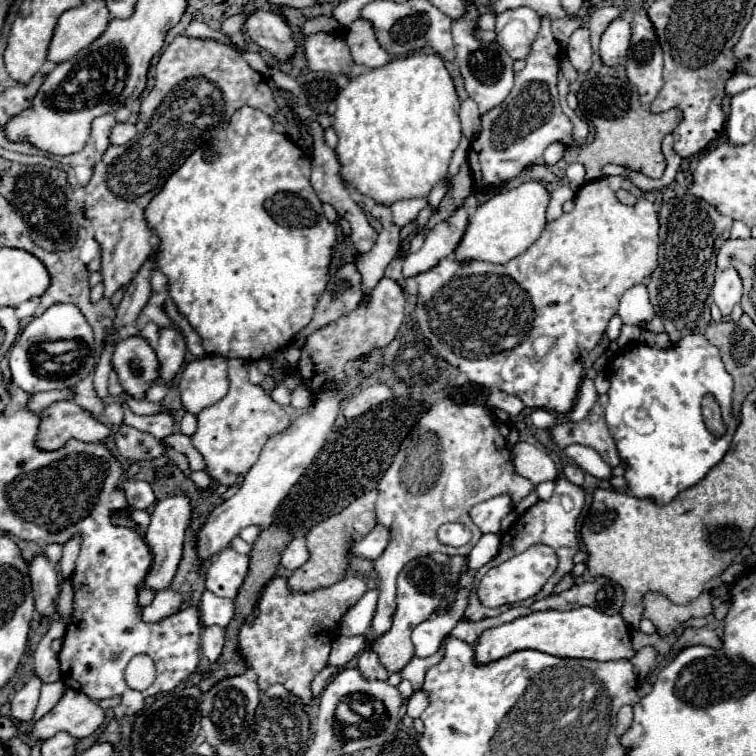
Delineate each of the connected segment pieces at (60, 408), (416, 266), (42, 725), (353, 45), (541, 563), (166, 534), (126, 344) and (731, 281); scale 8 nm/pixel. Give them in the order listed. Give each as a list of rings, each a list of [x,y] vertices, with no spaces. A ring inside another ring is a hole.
[[[54,402],[40,414],[40,434],[36,446],[42,450],[56,450],[66,444],[66,440],[76,438],[82,442],[102,442],[110,436],[110,428],[82,410],[76,402]]]
[[[460,208],[452,218],[430,230],[426,234],[424,246],[416,254],[406,256],[402,268],[404,278],[414,278],[422,272],[428,272],[440,260],[452,256],[466,234],[466,226],[468,226],[468,214],[464,208]]]
[[[72,688],[66,690],[64,698],[42,718],[36,722],[32,736],[48,740],[54,734],[66,730],[76,740],[90,736],[104,722],[104,710],[90,702],[82,692]]]
[[[358,18],[344,28],[344,40],[352,52],[356,64],[378,68],[390,62],[390,54],[378,44],[372,22]]]
[[[542,544],[532,546],[526,552],[488,570],[488,574],[482,578],[478,586],[478,598],[484,606],[504,606],[512,602],[522,602],[526,598],[536,596],[544,588],[548,578],[556,574],[556,568],[558,568],[558,558],[550,546],[542,546]]]
[[[186,494],[166,496],[164,500],[156,502],[156,508],[152,512],[152,522],[146,530],[146,542],[152,548],[152,556],[154,556],[150,572],[146,574],[146,580],[144,580],[146,586],[150,586],[154,590],[164,590],[172,584],[172,578],[182,560],[184,538],[186,538],[186,528],[190,526],[190,518],[192,518],[192,504]]]
[[[128,336],[114,344],[112,368],[118,374],[122,390],[136,400],[144,400],[146,390],[160,378],[156,352],[142,336]]]
[[[736,268],[720,270],[712,286],[712,298],[714,298],[714,304],[720,308],[720,312],[724,316],[730,316],[734,304],[740,302],[740,296],[742,296],[742,280]]]

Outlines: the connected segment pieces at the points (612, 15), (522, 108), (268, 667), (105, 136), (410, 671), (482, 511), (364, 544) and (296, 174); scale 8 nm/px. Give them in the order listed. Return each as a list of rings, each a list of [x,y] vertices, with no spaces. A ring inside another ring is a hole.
[[[604,6],[604,8],[598,8],[598,10],[592,12],[592,16],[588,20],[588,30],[590,30],[590,42],[592,42],[594,52],[598,52],[600,36],[608,28],[608,24],[612,20],[616,20],[618,16],[622,16],[622,14],[626,14],[624,6]]]
[[[542,18],[542,28],[526,56],[524,70],[516,72],[508,98],[482,116],[482,130],[470,146],[468,164],[476,186],[502,186],[524,168],[544,164],[544,150],[552,142],[572,144],[572,122],[562,112],[558,96],[558,56],[560,44],[550,32],[550,20]]]
[[[286,576],[272,578],[258,602],[256,620],[242,626],[238,640],[240,654],[258,674],[260,690],[266,690],[272,684],[284,684],[306,704],[312,702],[314,694],[310,684],[314,676],[328,666],[328,654],[332,640],[336,638],[336,626],[366,590],[366,582],[358,576],[346,576],[340,582],[314,592],[294,592],[288,586]]]
[[[112,114],[98,116],[92,122],[92,140],[98,152],[106,152],[110,148],[110,132],[114,126],[116,126],[116,120]]]
[[[440,648],[434,656],[428,656],[428,658],[412,658],[410,664],[400,670],[400,676],[406,678],[406,680],[410,680],[414,690],[420,690],[422,684],[424,684],[424,674],[426,674],[426,670],[428,670],[430,666],[434,666],[434,664],[440,662],[442,652],[444,652],[444,648]]]
[[[500,494],[494,496],[486,502],[480,502],[470,510],[472,522],[482,530],[482,532],[500,532],[500,520],[514,510],[512,496],[510,494]]]
[[[376,524],[376,528],[368,536],[352,544],[352,554],[376,560],[382,556],[384,548],[388,546],[388,540],[390,540],[390,528],[386,528],[384,524]]]
[[[242,106],[240,110],[234,112],[224,136],[220,140],[210,140],[206,146],[200,146],[196,152],[192,152],[192,156],[168,178],[166,186],[154,196],[154,200],[146,208],[146,220],[160,238],[158,270],[166,274],[170,298],[176,302],[180,314],[190,322],[190,326],[202,338],[206,354],[218,354],[224,358],[242,358],[242,360],[254,362],[254,360],[260,360],[264,354],[272,354],[286,348],[290,340],[304,326],[310,324],[314,316],[314,308],[318,300],[322,298],[322,294],[326,292],[326,286],[332,276],[330,266],[334,258],[334,246],[338,244],[338,232],[336,232],[336,226],[326,220],[322,204],[310,186],[310,180],[308,180],[310,158],[300,146],[290,142],[284,134],[274,132],[272,126],[274,126],[272,118],[268,118],[264,112],[250,106]]]

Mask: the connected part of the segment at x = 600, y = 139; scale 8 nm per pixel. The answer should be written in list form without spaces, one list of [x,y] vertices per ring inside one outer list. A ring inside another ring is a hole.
[[[600,66],[596,72],[582,80],[578,90],[578,112],[580,116],[596,130],[594,142],[582,148],[570,148],[564,154],[564,160],[572,164],[578,156],[578,162],[586,168],[586,180],[596,180],[602,176],[606,164],[620,164],[632,170],[638,170],[650,178],[660,178],[666,170],[666,160],[662,154],[662,140],[680,124],[680,110],[672,108],[664,114],[652,114],[640,104],[640,94],[636,86],[626,84],[626,74],[618,68]]]

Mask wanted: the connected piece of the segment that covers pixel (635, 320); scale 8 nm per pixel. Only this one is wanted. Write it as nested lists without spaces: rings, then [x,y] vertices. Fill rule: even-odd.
[[[636,284],[624,292],[624,296],[620,298],[618,316],[624,324],[638,326],[644,326],[654,316],[654,308],[648,298],[648,288],[644,284]]]

